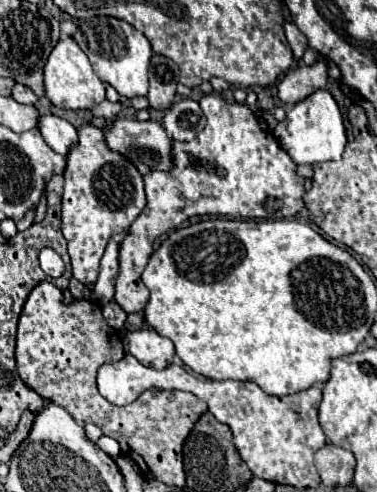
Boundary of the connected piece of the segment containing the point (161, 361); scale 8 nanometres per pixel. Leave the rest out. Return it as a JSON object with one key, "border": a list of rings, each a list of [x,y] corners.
{"border":[[[139,329],[125,333],[125,349],[143,365],[153,369],[165,369],[175,359],[173,341],[159,335],[153,329]]]}

